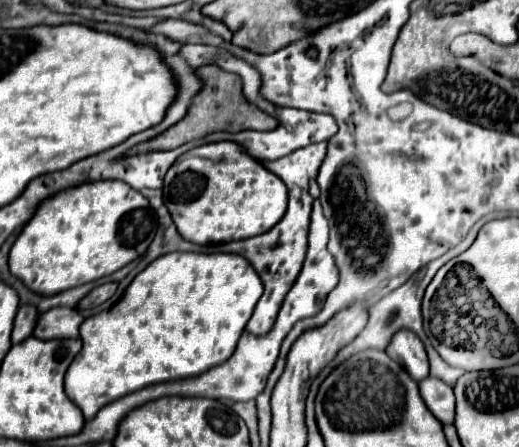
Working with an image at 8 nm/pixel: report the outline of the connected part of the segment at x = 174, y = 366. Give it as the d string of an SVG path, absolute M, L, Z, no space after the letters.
M169 253L169 255L163 255L161 259L155 259L153 263L149 263L149 267L145 267L133 281L131 285L125 289L123 297L111 307L111 309L105 309L97 315L91 315L87 317L83 323L81 323L81 341L83 341L83 347L77 355L77 359L73 359L73 363L69 365L69 379L65 375L65 393L69 393L69 399L73 399L73 403L77 403L77 407L83 411L85 419L93 419L93 415L105 407L107 403L111 403L113 399L121 399L133 391L139 391L147 385L153 385L153 383L163 383L163 381L171 381L171 379L183 379L183 377L195 377L195 375L201 375L203 371L207 371L209 367L215 367L215 365L221 365L225 359L229 359L237 347L237 341L247 325L247 321L251 319L253 315L253 309L259 301L259 297L263 295L263 283L259 279L259 275L253 271L251 263L247 259L243 259L241 255L235 255L235 253L211 253L211 255L205 255L205 253Z

